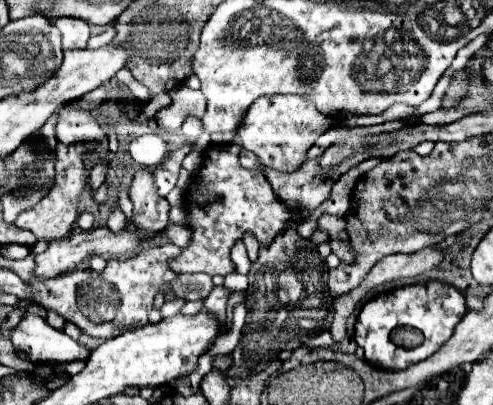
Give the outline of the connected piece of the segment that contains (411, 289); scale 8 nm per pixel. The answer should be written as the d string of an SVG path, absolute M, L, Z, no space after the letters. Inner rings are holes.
M427 282L427 284L397 288L389 294L379 294L377 298L369 300L363 306L355 322L355 340L363 348L365 360L369 360L371 364L383 366L389 370L403 370L409 364L417 360L425 360L425 356L431 356L433 352L437 352L437 348L441 348L441 344L445 344L445 340L449 340L449 336L453 334L453 328L463 318L465 308L467 308L465 296L457 288L443 282ZM397 322L403 322L403 324L397 324ZM397 326L417 328L423 332L425 340L413 348L395 344L391 340L391 332Z

